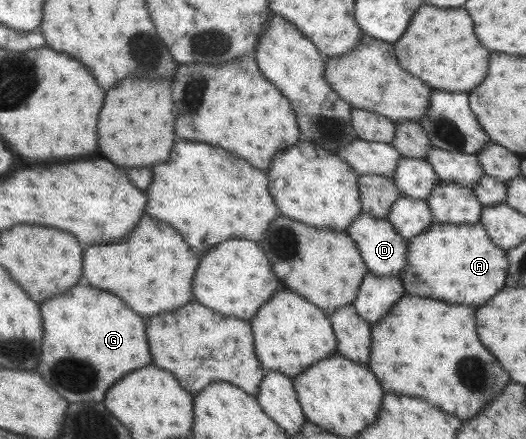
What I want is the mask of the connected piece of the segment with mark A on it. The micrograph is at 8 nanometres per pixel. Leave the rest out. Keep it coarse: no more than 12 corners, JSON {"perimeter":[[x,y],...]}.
{"perimeter":[[481,222],[408,240],[410,295],[478,308],[506,286]]}

